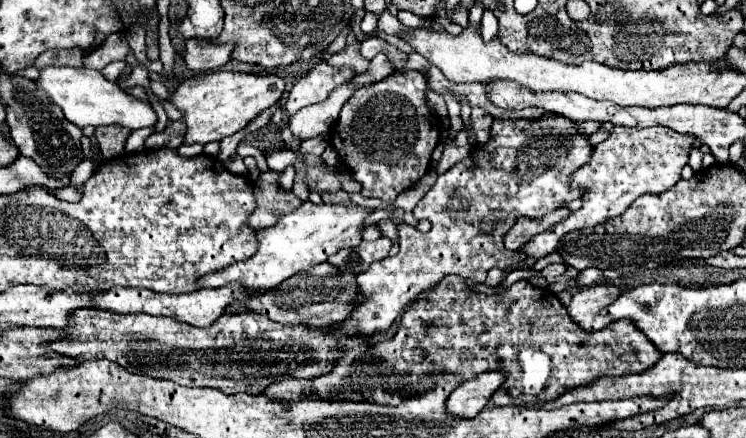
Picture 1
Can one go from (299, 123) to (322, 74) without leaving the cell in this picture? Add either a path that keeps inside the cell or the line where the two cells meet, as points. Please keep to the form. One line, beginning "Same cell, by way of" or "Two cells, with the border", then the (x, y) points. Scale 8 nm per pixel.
Two cells, with the border (290, 116), (293, 116), (306, 106), (324, 102), (330, 95), (330, 92), (337, 88), (337, 85), (343, 84), (346, 80), (353, 79)

